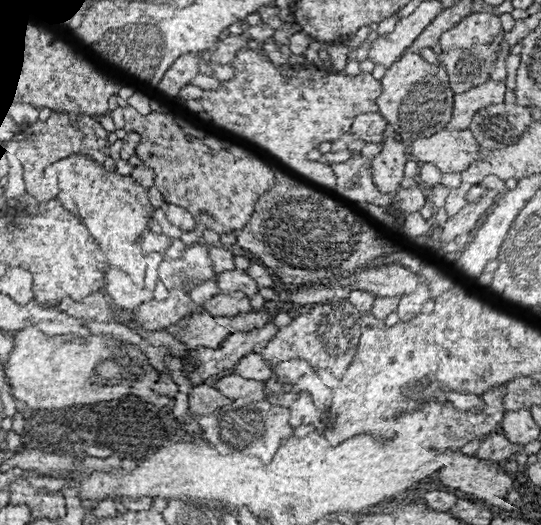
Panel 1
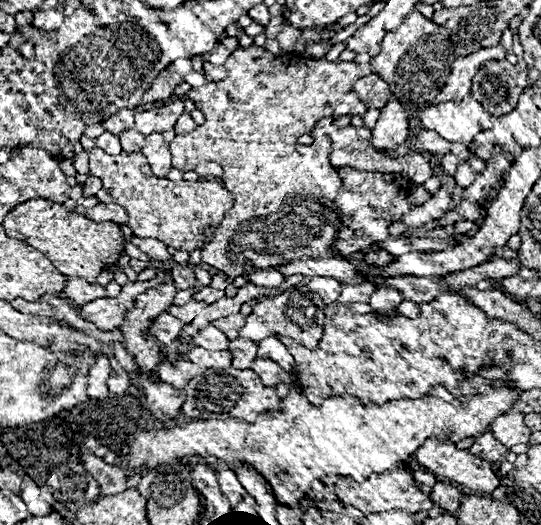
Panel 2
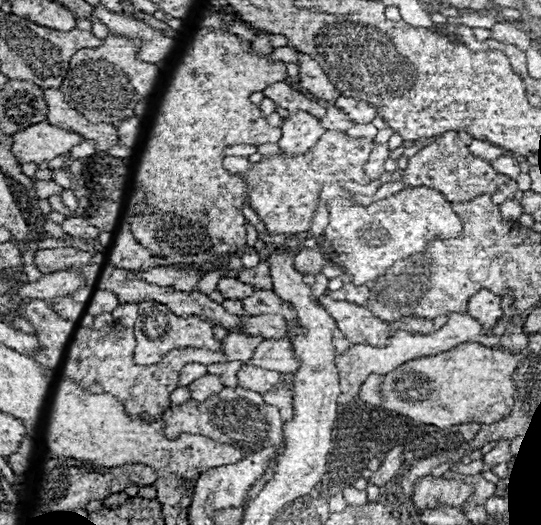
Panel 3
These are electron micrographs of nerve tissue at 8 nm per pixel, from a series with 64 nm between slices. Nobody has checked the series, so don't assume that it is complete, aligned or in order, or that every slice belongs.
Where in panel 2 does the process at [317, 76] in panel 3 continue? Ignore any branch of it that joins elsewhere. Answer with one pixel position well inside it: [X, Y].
[175, 74]

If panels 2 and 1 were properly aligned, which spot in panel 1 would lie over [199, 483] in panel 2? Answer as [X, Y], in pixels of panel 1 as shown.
[222, 523]

